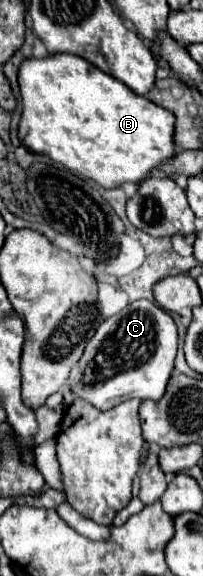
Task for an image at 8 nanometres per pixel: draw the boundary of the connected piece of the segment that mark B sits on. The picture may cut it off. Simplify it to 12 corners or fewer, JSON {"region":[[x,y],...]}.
{"region":[[79,55],[25,59],[21,143],[103,189],[175,157],[175,115]]}

